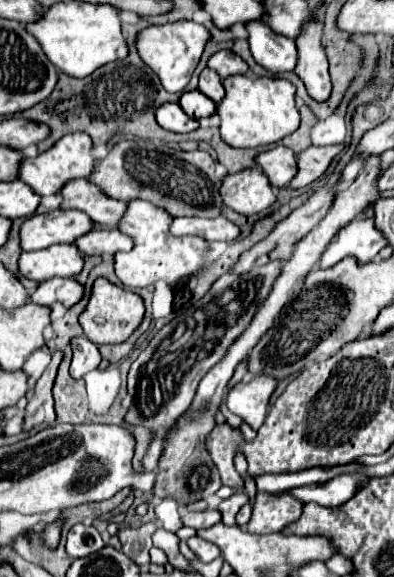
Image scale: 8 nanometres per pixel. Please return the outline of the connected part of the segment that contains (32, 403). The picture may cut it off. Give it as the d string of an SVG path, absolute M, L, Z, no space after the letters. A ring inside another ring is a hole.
M56 351L52 353L52 361L38 379L32 397L28 397L26 405L26 415L24 415L24 431L30 431L36 425L52 425L56 415L54 415L54 399L52 399L52 383L56 377L56 369L62 361L62 353Z

